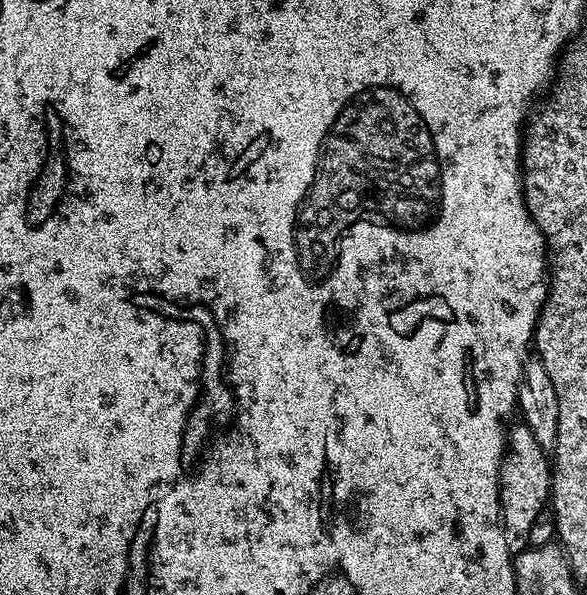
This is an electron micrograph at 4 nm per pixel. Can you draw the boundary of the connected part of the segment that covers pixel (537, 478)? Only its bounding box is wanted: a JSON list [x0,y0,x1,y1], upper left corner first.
[500,424,552,554]

